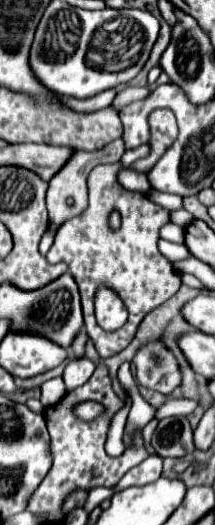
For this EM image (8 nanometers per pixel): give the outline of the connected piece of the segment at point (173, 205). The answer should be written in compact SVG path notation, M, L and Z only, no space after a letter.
M150 191L148 197L152 197L154 203L160 203L164 209L168 211L176 211L182 209L182 197L174 195L174 193L162 193L162 191Z

